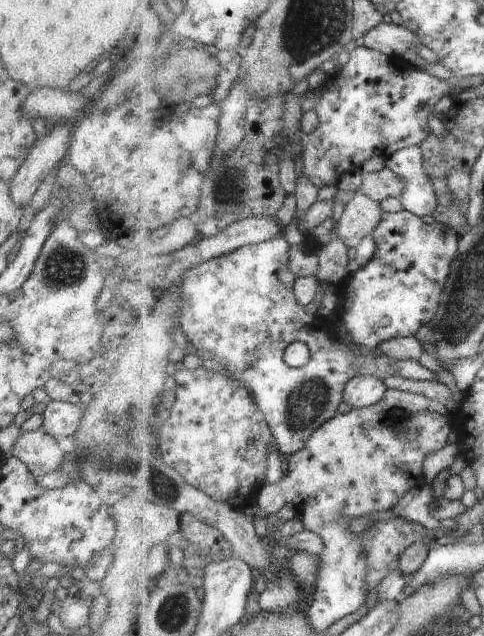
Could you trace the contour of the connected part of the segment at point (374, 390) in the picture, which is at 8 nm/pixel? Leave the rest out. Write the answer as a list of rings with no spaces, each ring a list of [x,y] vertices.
[[[372,373],[358,375],[348,384],[345,402],[353,405],[355,409],[364,409],[384,400],[386,392],[386,384]]]

